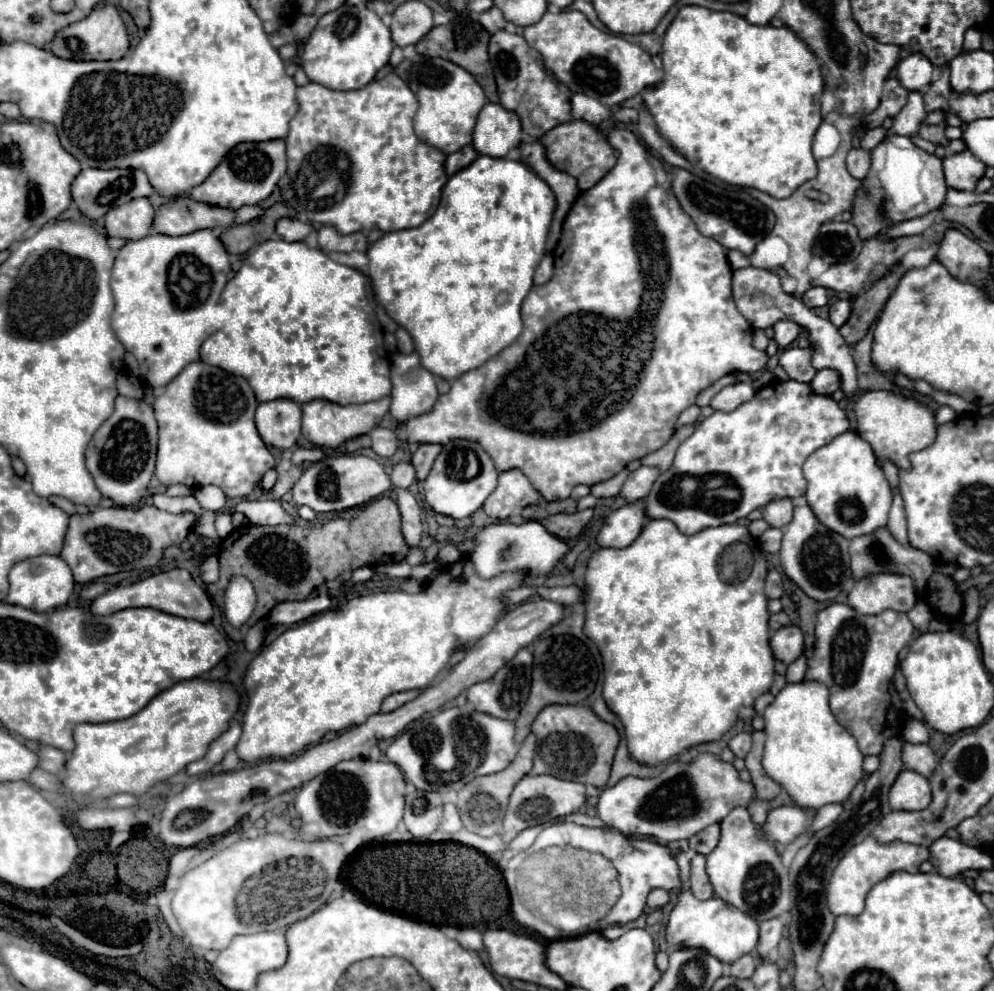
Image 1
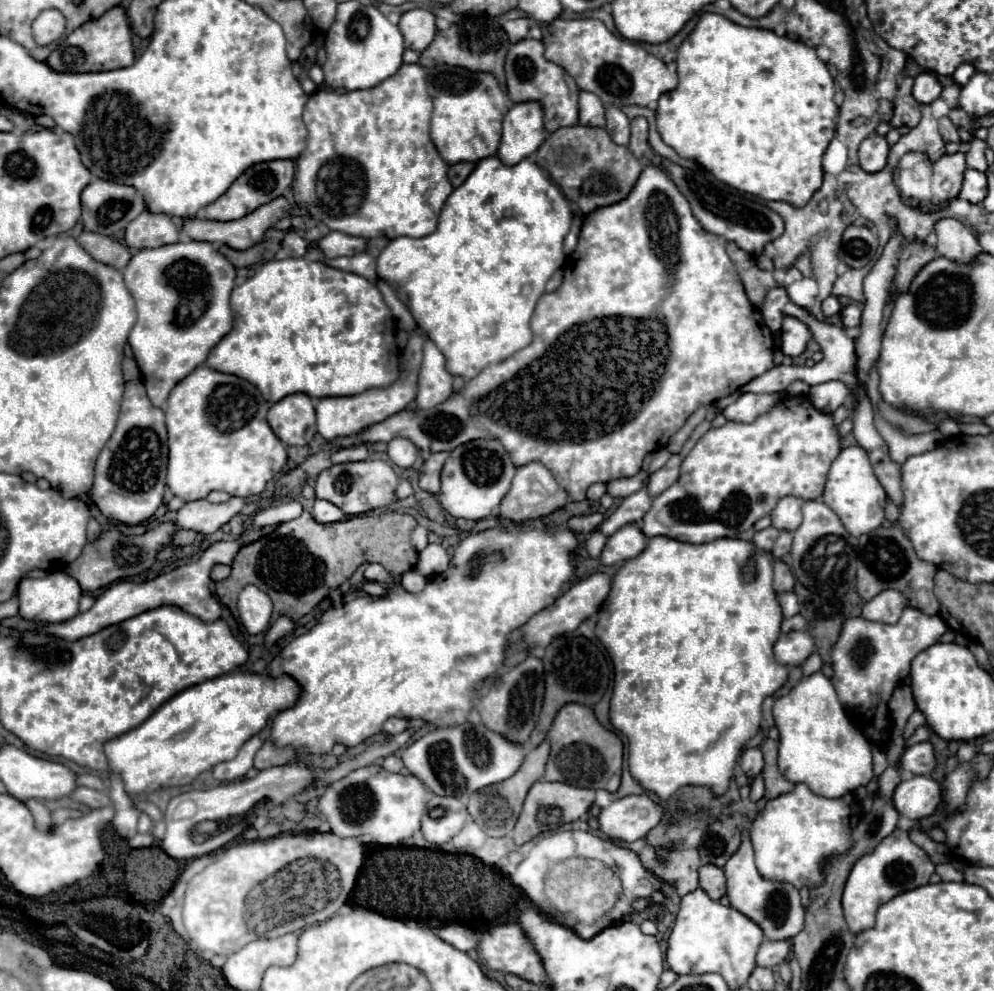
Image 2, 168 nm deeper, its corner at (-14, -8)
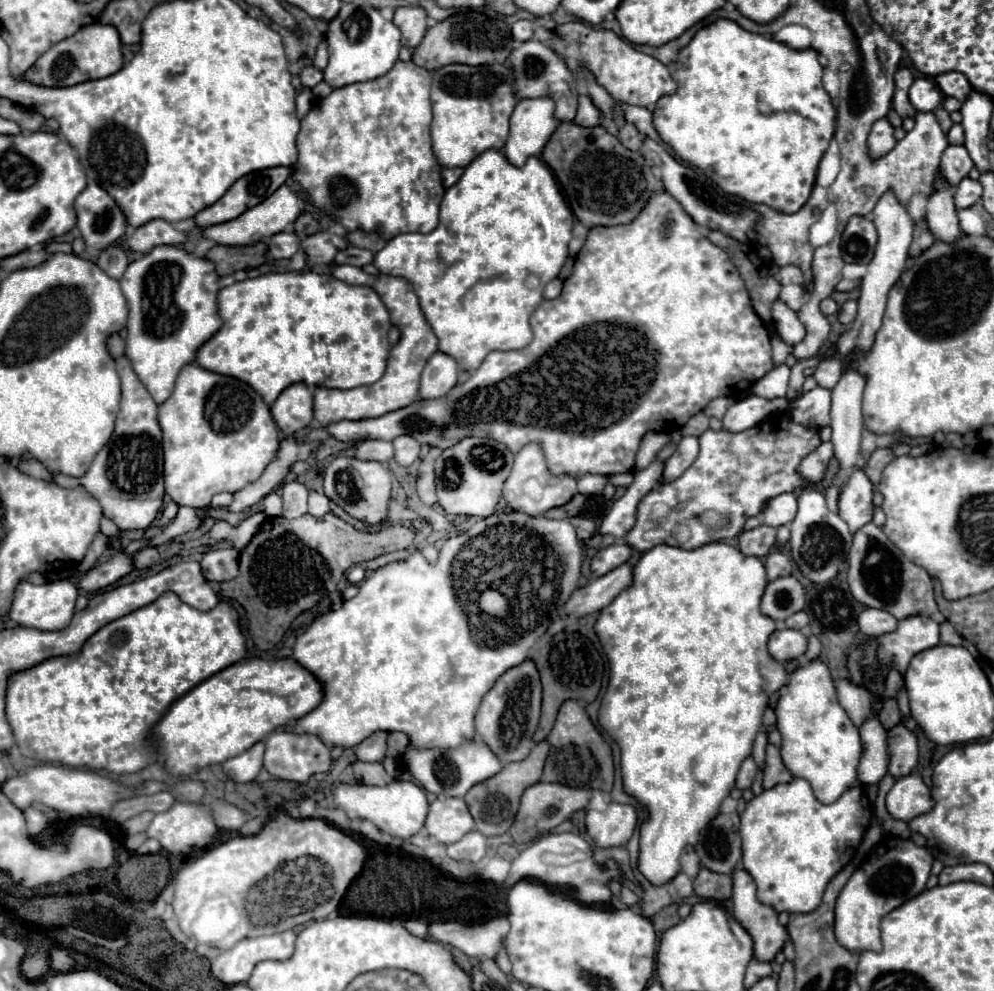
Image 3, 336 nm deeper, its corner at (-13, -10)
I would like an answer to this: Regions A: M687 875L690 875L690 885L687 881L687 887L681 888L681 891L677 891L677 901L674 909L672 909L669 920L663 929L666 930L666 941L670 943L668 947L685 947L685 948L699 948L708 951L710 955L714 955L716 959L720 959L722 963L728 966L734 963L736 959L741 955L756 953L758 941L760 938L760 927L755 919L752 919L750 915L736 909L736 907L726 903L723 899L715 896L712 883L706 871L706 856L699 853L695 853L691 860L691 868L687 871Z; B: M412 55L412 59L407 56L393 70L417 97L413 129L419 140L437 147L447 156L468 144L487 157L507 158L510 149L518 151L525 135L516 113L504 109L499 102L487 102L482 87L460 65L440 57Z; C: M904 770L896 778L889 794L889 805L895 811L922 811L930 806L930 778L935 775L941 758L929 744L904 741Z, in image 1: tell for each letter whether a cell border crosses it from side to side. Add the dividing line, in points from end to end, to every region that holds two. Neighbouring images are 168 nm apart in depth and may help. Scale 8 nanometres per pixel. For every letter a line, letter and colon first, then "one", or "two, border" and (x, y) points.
A: two, border (687, 886), (698, 899), (715, 896)
B: two, border (487, 102), (480, 109), (476, 117), (471, 133), (472, 143)
C: two, border (905, 768), (915, 770), (929, 779)

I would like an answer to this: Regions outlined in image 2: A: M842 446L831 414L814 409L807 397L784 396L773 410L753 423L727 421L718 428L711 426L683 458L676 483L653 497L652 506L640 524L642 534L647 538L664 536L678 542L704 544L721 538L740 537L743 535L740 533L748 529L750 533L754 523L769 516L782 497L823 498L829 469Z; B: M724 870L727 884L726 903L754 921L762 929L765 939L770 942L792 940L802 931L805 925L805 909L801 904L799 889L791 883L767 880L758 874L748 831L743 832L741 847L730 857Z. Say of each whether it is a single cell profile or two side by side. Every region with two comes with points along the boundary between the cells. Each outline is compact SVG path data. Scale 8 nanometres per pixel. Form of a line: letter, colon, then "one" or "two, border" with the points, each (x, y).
A: one
B: one

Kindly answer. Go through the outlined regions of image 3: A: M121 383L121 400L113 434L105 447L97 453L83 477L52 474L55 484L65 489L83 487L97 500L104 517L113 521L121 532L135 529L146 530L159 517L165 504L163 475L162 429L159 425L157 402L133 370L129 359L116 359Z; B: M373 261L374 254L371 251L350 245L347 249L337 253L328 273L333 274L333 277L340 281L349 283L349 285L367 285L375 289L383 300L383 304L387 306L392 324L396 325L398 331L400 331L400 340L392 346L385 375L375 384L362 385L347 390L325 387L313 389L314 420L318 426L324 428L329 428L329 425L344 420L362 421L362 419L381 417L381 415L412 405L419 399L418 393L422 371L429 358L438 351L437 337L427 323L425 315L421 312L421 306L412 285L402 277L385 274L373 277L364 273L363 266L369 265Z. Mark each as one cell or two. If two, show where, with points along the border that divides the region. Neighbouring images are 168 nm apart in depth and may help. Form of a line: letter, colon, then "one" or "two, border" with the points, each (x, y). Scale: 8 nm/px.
A: one
B: two, border (331, 266), (351, 264), (361, 268)

